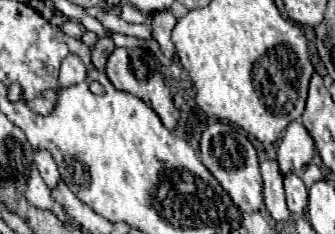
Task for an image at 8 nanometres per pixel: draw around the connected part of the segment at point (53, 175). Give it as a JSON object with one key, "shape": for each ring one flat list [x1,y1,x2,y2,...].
{"shape":[[36,148,36,150,34,150,34,162,36,162,36,166,38,166,40,176,44,178,44,182,46,182,50,188,60,182,60,174,58,174,56,162,54,162,54,158,52,158,52,154,50,154,48,150]]}

